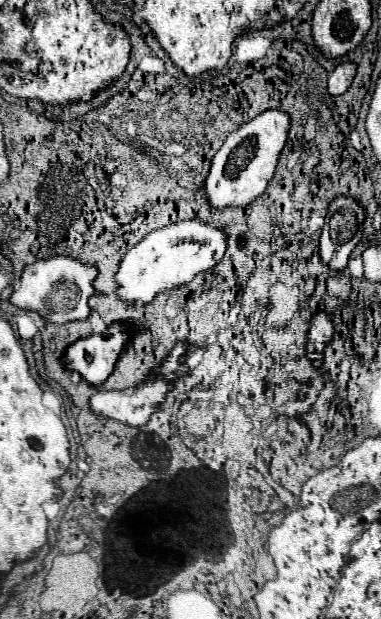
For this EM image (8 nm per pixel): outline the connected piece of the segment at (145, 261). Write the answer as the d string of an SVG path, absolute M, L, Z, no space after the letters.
M186 220L146 234L136 246L132 246L120 260L116 274L116 294L128 304L150 304L160 292L172 290L192 282L198 272L216 266L226 252L226 234L214 226L202 226L202 222Z

